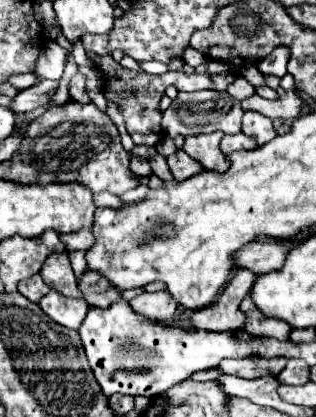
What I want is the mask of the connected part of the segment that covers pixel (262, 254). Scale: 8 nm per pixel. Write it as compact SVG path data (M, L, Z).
M278 240L278 242L250 242L246 248L236 252L236 266L250 268L256 274L280 270L288 258L288 254L298 244L294 240Z

